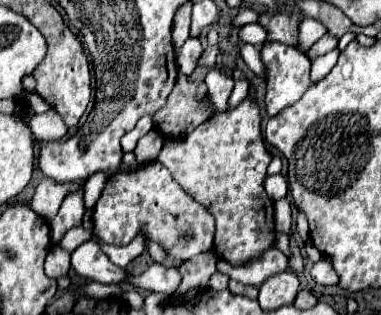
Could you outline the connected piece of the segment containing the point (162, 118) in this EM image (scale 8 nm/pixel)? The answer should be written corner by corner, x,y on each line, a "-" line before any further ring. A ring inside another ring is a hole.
179,75
173,93
165,109
153,115
155,129
165,137
181,137
191,133
197,125
207,121
207,113
199,107
199,99
207,93
203,81
191,81
187,75

